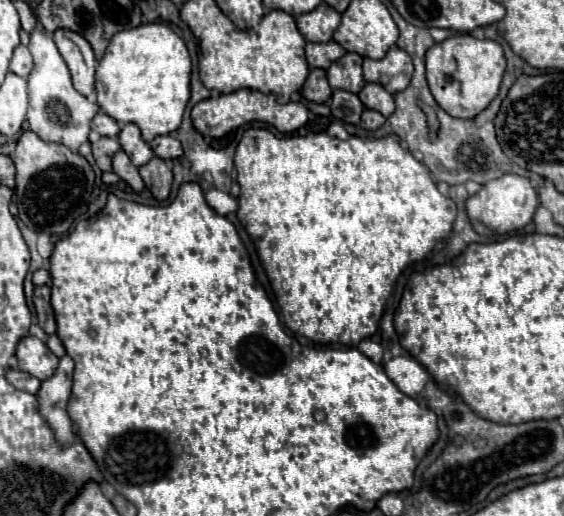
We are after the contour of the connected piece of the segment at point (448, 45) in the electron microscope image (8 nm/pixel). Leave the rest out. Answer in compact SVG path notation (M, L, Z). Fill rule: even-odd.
M470 34L452 36L426 52L426 80L438 106L454 118L476 118L500 90L506 70L504 50L494 40L478 40Z

